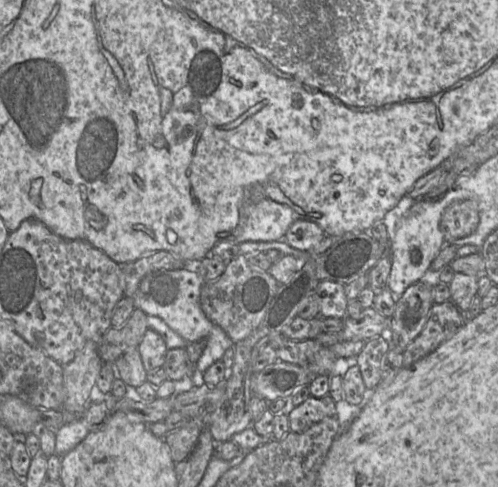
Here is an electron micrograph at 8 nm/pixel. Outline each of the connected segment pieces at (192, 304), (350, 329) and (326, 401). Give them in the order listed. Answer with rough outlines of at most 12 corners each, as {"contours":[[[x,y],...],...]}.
{"contours":[[[185,268],[141,280],[135,308],[187,342],[207,339],[204,373],[234,342],[203,312],[204,281]],[[373,307],[343,320],[342,341],[381,336],[391,318]],[[329,395],[310,396],[290,412],[291,432],[301,433],[336,416]]]}

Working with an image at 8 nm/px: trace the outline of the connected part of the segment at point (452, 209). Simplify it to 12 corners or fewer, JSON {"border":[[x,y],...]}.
{"border":[[460,200],[444,210],[445,243],[472,234],[479,220],[476,202]]}

